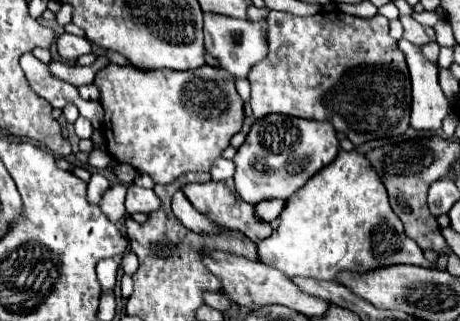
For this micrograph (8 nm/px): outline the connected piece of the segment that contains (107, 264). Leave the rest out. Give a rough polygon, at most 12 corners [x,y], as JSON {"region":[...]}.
{"region":[[112,258],[97,263],[97,277],[103,291],[116,284],[119,264]]}

